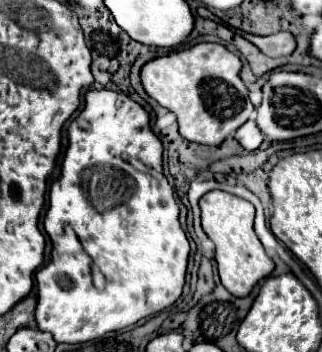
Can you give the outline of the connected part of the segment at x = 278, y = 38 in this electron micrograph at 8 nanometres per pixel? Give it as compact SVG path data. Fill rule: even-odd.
M239 31L239 34L270 58L290 56L296 48L296 38L290 32L276 32L268 36L254 36L254 34L246 34L243 31Z

